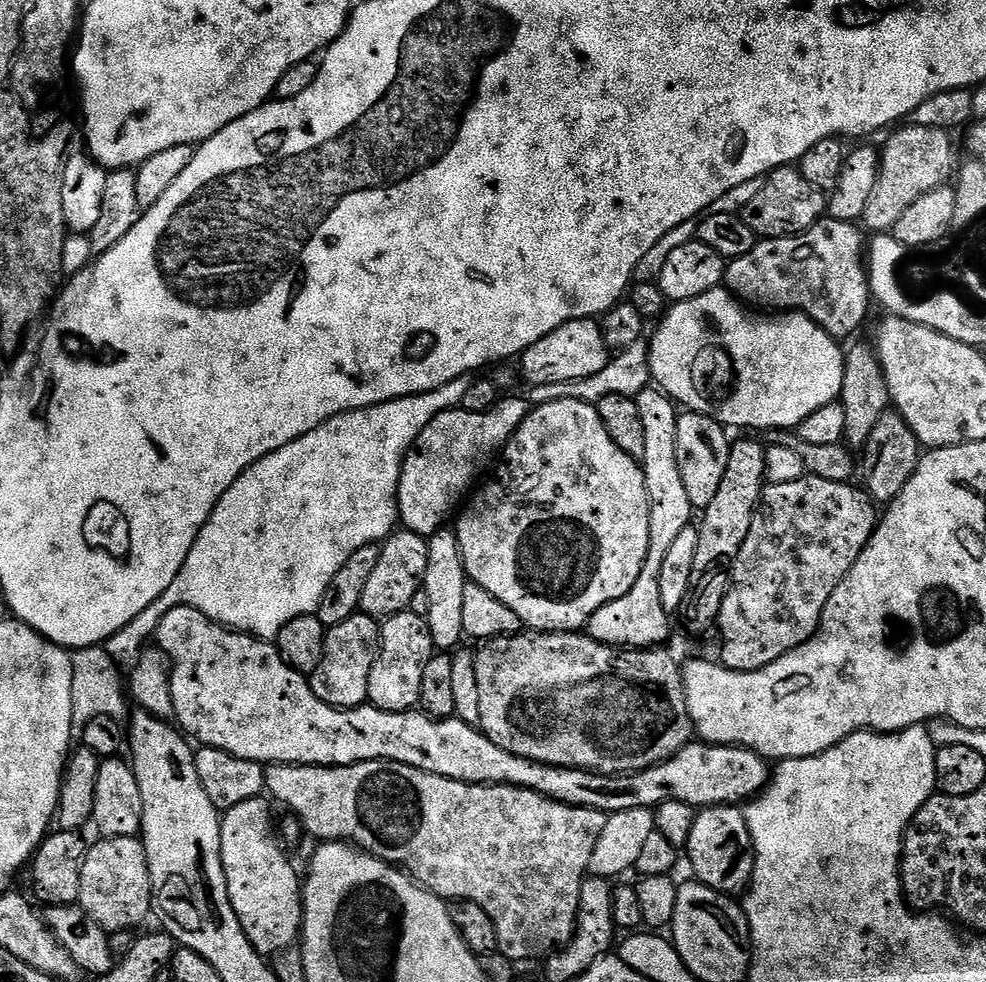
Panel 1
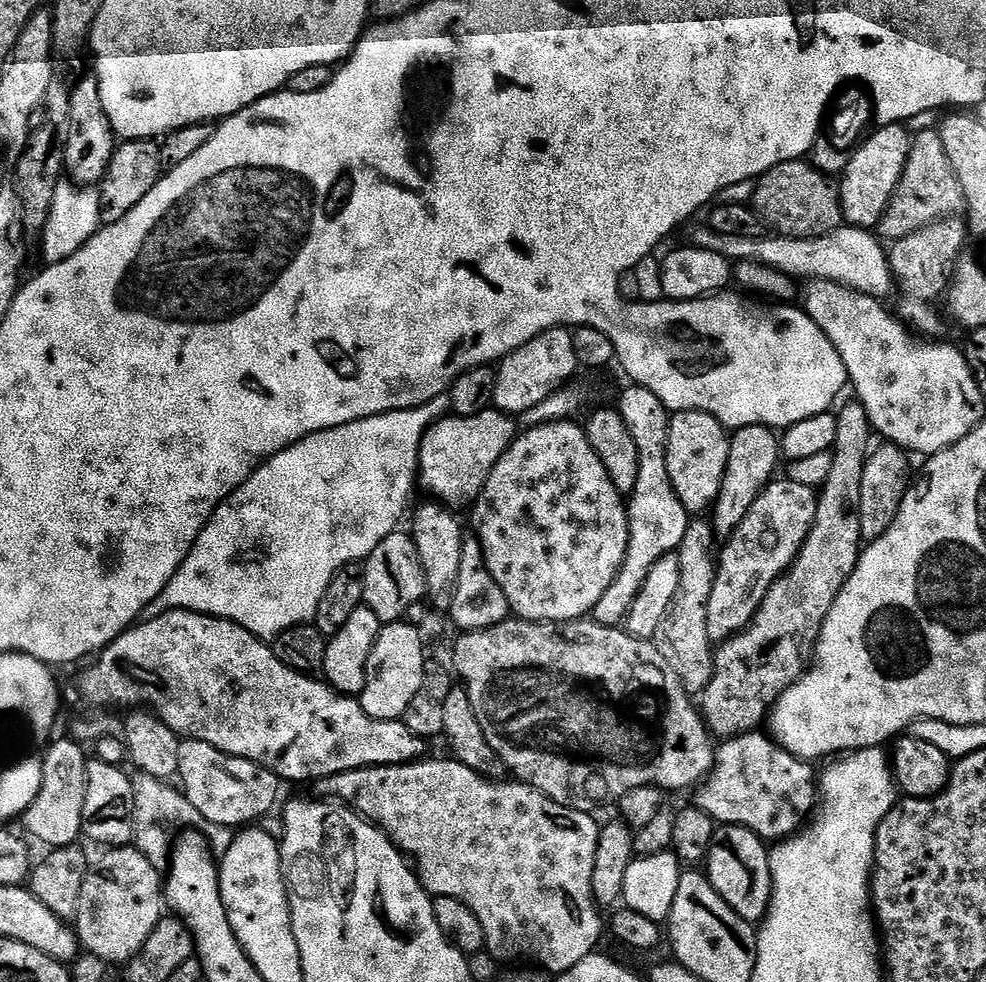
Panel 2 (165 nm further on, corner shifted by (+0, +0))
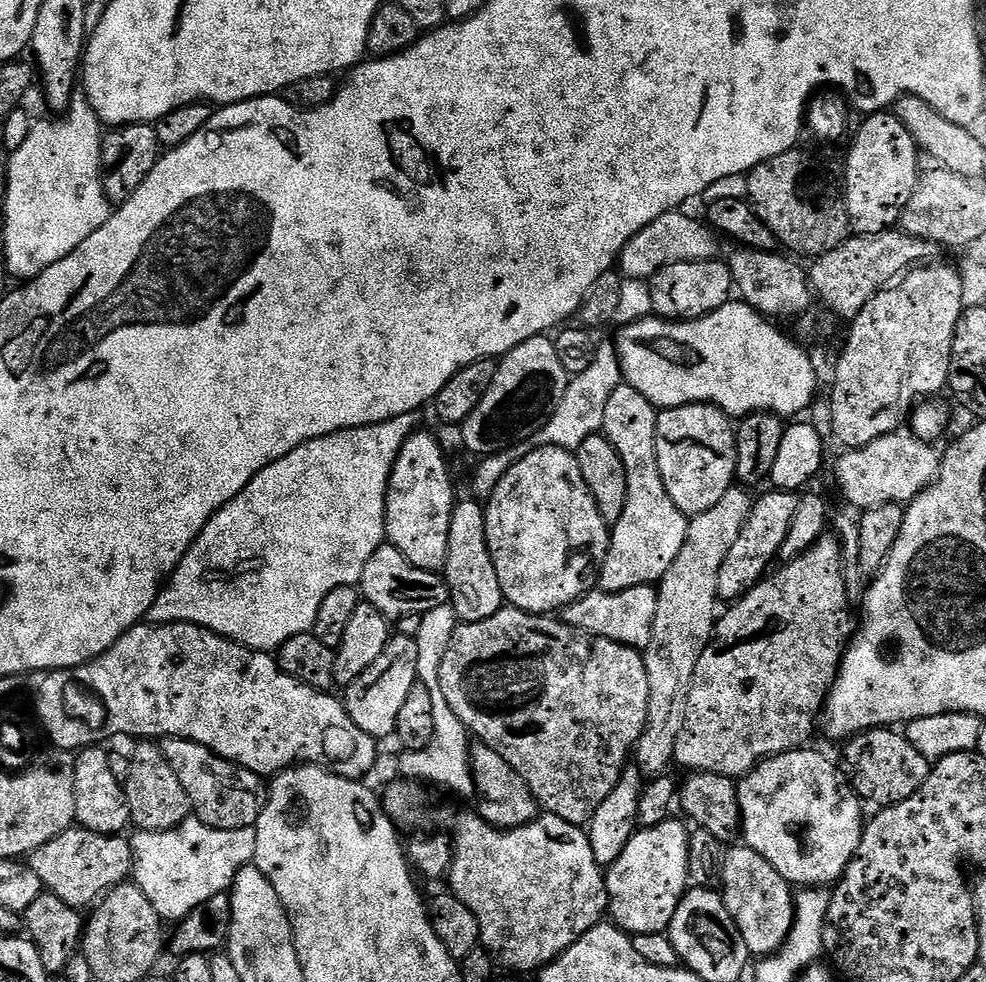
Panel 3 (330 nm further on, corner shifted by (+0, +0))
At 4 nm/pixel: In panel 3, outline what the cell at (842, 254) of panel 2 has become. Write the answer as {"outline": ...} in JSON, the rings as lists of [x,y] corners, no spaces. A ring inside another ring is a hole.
{"outline":[[[677,210],[662,214],[662,218],[650,222],[646,230],[640,230],[634,238],[630,238],[630,242],[626,242],[618,261],[621,277],[649,281],[660,268],[674,266],[678,262],[717,259],[721,255],[721,237],[703,219],[700,220],[687,216],[684,210]]]}

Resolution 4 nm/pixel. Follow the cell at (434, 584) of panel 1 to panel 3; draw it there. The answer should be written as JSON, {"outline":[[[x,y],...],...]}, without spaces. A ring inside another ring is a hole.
{"outline":[[[417,430],[408,437],[392,467],[386,494],[384,535],[406,562],[422,570],[443,573],[446,550],[450,550],[450,518],[458,495],[452,489],[452,476],[439,442],[424,431]]]}

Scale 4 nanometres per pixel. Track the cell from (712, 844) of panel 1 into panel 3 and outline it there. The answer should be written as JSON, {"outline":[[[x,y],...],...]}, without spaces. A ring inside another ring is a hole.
{"outline":[[[747,846],[736,847],[724,853],[720,879],[724,905],[730,910],[730,918],[734,918],[734,926],[738,926],[738,934],[742,934],[742,942],[746,942],[749,957],[772,956],[786,942],[796,917],[794,888],[762,854]]]}

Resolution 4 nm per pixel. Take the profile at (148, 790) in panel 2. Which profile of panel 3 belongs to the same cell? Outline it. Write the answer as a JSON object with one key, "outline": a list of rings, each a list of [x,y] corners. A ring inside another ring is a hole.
{"outline":[[[189,816],[182,821],[177,828],[170,831],[142,831],[138,830],[134,832],[134,836],[129,837],[129,844],[131,846],[132,859],[133,859],[133,881],[137,886],[146,894],[146,898],[150,899],[150,904],[154,908],[155,912],[159,914],[161,921],[178,922],[186,914],[190,914],[191,910],[197,909],[198,906],[206,903],[212,897],[223,895],[232,885],[236,879],[237,874],[248,865],[251,865],[257,854],[257,830],[255,827],[243,827],[241,830],[218,830],[216,827],[208,827],[205,823],[201,822],[195,816]]]}

